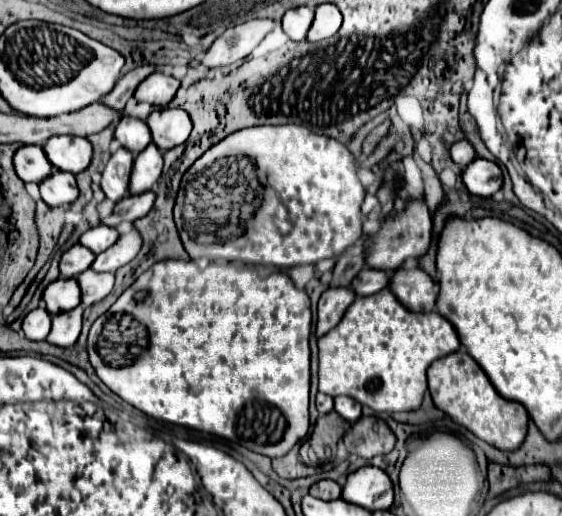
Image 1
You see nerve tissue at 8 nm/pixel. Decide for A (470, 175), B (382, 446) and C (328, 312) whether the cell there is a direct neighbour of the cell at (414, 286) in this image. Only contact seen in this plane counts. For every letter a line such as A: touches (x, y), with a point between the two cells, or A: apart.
A: apart
B: apart
C: apart

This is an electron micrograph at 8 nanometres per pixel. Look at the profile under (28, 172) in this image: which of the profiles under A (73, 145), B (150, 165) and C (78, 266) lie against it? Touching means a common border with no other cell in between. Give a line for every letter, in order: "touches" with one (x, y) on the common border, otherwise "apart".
A: touches (47, 158)
B: apart
C: apart

